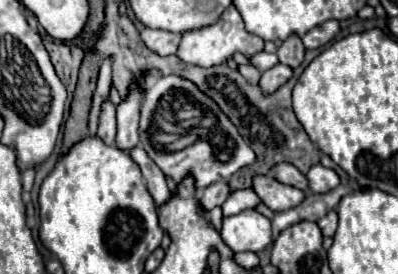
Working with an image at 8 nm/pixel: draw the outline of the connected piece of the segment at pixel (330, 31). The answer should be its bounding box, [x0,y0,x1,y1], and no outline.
[303,20,339,50]

